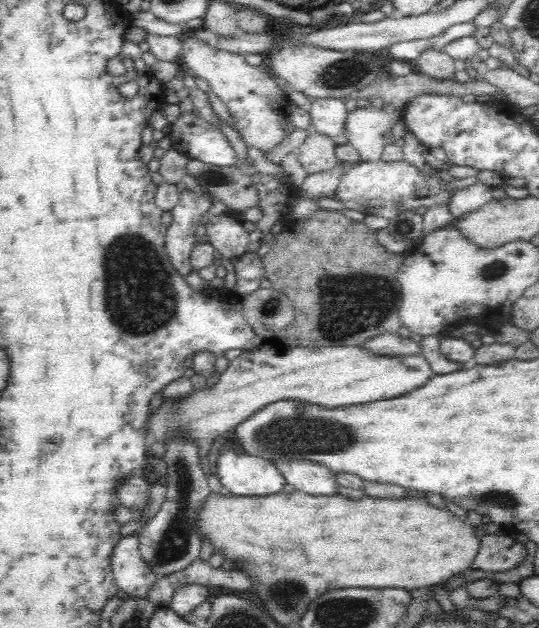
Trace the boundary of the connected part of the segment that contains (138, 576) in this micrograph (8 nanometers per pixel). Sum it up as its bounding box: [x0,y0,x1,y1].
[110,535,159,598]

